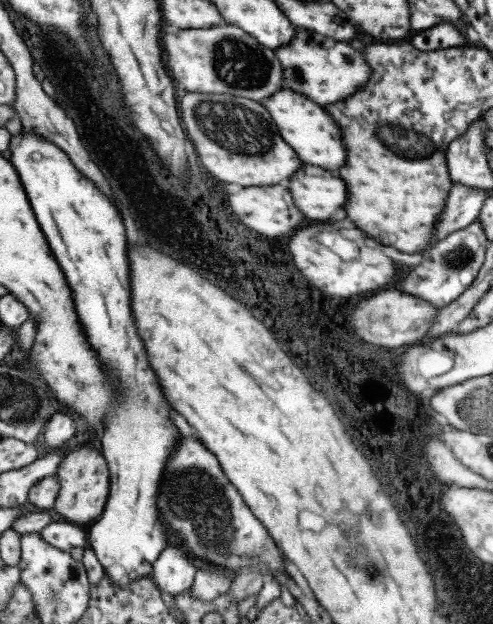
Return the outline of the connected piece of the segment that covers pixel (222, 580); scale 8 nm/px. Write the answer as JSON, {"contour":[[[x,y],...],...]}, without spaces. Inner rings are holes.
{"contour":[[[198,564],[194,580],[190,585],[190,594],[194,599],[213,601],[218,595],[226,593],[232,577],[216,565]]]}

